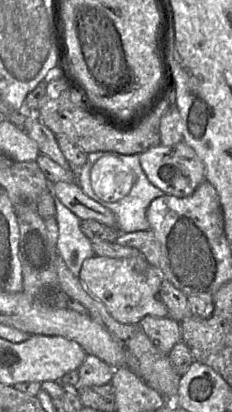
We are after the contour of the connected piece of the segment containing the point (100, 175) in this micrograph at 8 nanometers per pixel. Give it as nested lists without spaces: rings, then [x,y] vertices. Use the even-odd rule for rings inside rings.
[[[93,152],[76,172],[76,183],[90,198],[113,212],[116,229],[121,233],[137,232],[150,228],[146,217],[150,203],[164,195],[144,173],[138,154],[125,155],[115,152]]]

